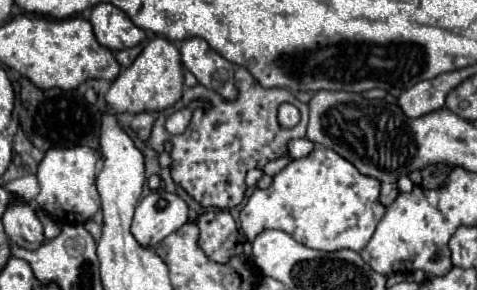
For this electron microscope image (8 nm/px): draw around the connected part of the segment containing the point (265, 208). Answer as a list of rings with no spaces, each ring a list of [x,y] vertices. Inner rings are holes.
[[[315,146],[309,156],[285,166],[267,190],[257,188],[253,192],[241,210],[241,228],[249,240],[265,228],[279,228],[289,236],[295,236],[299,244],[313,250],[361,252],[385,212],[385,208],[377,202],[379,192],[381,182],[377,178],[361,174],[349,160],[331,148]]]

